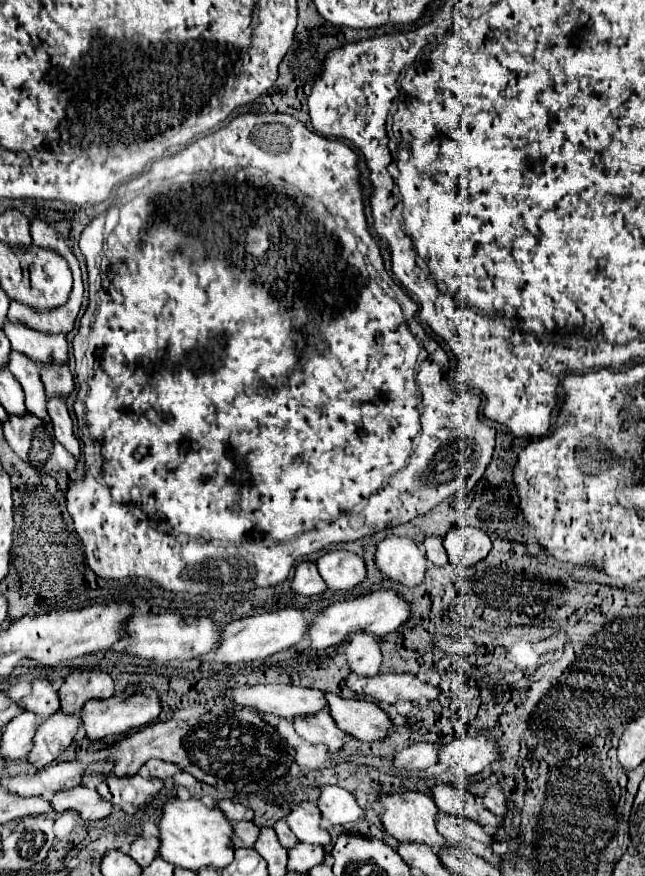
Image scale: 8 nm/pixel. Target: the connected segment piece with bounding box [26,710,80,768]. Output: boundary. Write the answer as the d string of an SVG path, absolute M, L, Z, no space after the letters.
M62 710L56 712L52 718L44 720L38 726L36 736L32 738L34 748L30 750L26 760L36 768L52 764L60 756L60 752L64 752L72 744L72 738L78 732L78 728L80 728L78 714L62 714Z

